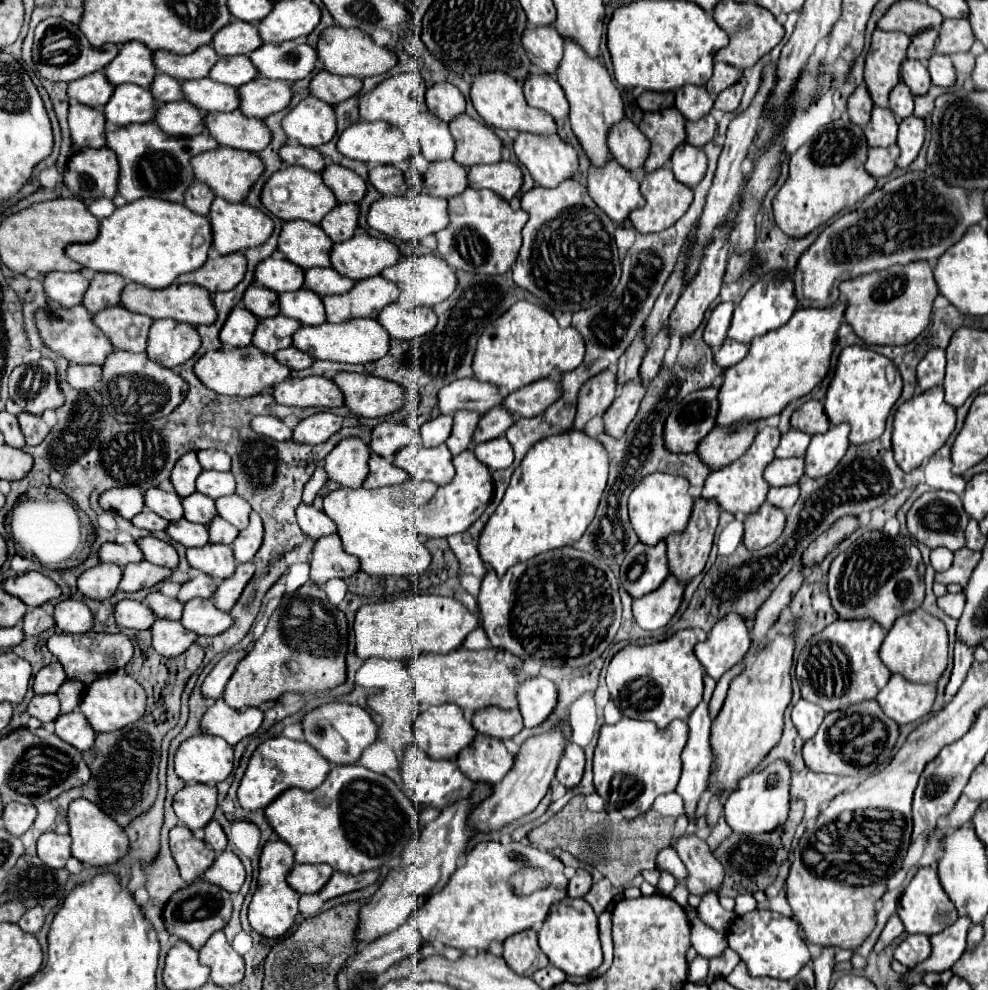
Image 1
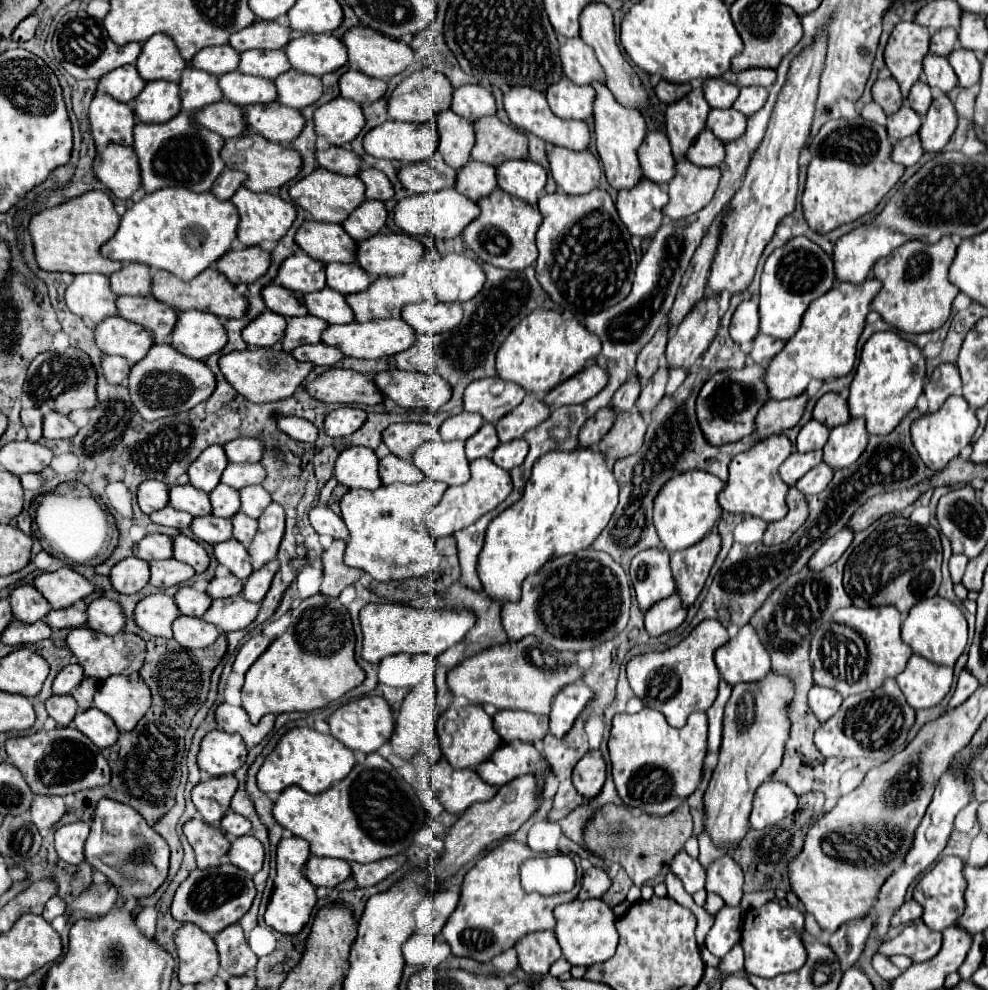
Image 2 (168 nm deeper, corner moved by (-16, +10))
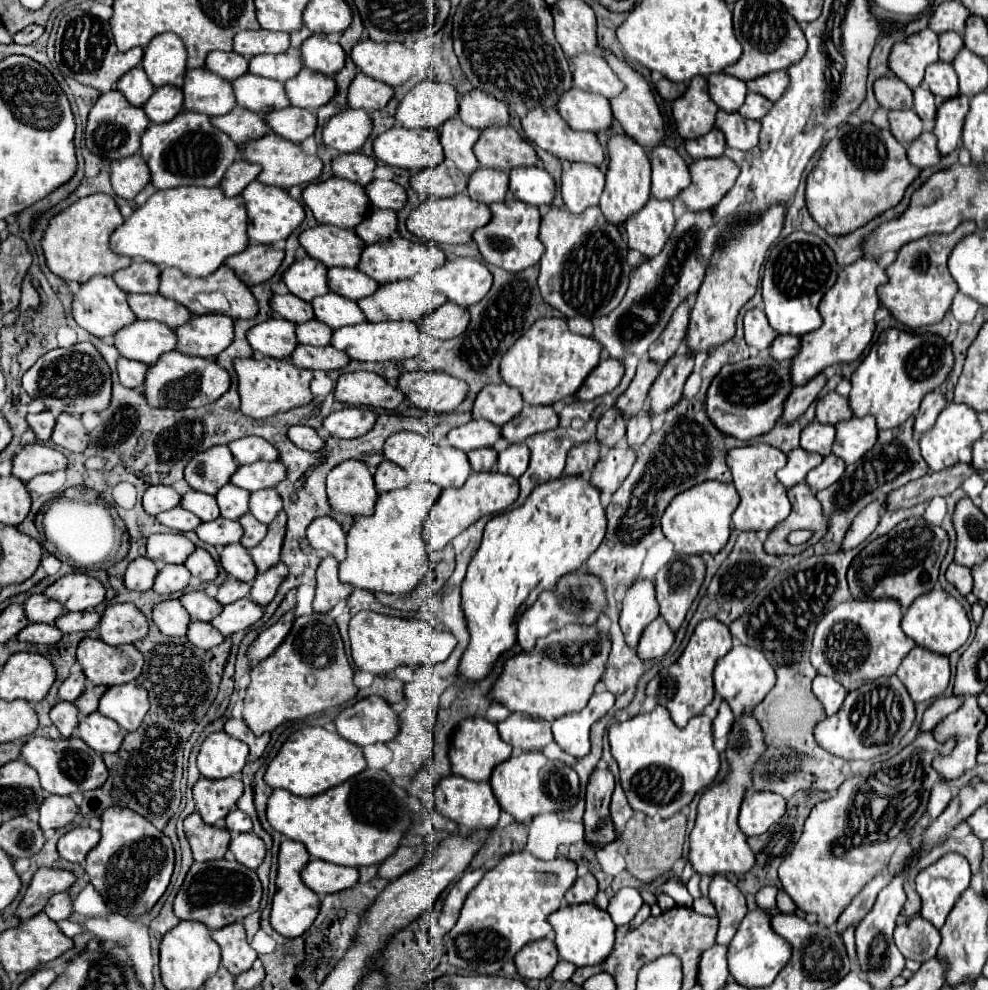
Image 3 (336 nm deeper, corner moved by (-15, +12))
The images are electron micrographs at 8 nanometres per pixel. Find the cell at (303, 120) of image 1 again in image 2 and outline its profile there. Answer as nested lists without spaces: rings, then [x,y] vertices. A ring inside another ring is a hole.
[[[338,96],[314,112],[314,124],[318,136],[328,138],[334,146],[344,146],[362,132],[366,118],[356,102]]]

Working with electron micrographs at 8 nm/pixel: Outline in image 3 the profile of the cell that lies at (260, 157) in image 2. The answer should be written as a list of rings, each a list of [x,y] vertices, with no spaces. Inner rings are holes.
[[[269,132],[257,140],[247,140],[245,144],[239,146],[241,152],[243,152],[243,160],[251,162],[251,164],[259,164],[261,166],[261,172],[257,176],[257,180],[261,184],[269,184],[269,186],[277,186],[277,188],[283,188],[283,190],[289,190],[291,186],[297,186],[297,184],[309,184],[313,182],[315,178],[319,178],[321,174],[321,160],[317,156],[307,156],[301,152],[301,148],[293,142],[287,142],[283,138],[279,138],[277,134]]]

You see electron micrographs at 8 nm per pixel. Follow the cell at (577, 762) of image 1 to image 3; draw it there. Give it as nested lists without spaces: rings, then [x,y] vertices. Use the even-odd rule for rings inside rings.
[[[595,768],[591,772],[587,792],[585,792],[583,824],[585,824],[587,842],[595,850],[603,848],[605,844],[611,844],[617,838],[609,818],[609,802],[611,802],[613,788],[615,788],[615,780],[609,770]]]

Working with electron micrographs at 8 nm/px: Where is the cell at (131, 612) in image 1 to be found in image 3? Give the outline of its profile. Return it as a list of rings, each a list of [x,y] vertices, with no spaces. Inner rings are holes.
[[[173,598],[157,602],[151,610],[151,620],[165,636],[185,636],[191,618],[187,610],[181,606],[181,602]]]

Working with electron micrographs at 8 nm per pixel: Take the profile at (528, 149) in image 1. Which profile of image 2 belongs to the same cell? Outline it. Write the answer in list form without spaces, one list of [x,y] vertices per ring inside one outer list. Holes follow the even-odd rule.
[[[554,146],[548,152],[548,160],[550,172],[564,194],[588,194],[598,188],[602,168],[600,160],[592,152],[574,152]]]

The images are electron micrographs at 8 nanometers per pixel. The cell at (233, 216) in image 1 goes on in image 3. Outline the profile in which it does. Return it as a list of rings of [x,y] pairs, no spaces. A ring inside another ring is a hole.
[[[253,180],[241,192],[241,198],[245,200],[245,208],[249,216],[247,236],[249,236],[249,242],[255,242],[255,244],[273,244],[273,242],[285,240],[305,218],[303,206],[297,200],[293,200],[285,190],[275,186],[263,186],[257,180]]]

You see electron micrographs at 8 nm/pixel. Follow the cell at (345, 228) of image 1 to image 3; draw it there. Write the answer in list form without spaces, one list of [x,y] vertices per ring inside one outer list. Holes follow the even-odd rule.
[[[373,208],[355,228],[355,234],[365,244],[385,240],[395,232],[397,232],[397,214],[393,210],[381,210],[381,208]]]

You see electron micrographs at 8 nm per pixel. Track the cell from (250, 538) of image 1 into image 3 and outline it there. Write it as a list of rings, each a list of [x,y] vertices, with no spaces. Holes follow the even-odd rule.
[[[281,510],[275,516],[275,520],[269,524],[267,536],[255,548],[251,548],[251,556],[253,556],[253,562],[259,572],[265,572],[267,568],[271,568],[279,562],[279,552],[281,552],[281,544],[283,544],[283,536],[285,536],[285,522],[287,522],[287,516]]]

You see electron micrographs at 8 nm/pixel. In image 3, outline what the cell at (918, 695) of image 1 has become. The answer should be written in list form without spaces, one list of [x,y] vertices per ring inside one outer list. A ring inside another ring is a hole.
[[[911,648],[903,658],[897,678],[907,688],[913,702],[925,702],[939,698],[949,684],[949,658],[935,656],[925,648]]]

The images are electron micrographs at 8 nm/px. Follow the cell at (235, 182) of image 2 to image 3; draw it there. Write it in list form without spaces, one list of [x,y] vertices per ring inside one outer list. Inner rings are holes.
[[[237,160],[231,164],[231,168],[227,170],[227,176],[223,176],[221,180],[221,190],[225,196],[237,196],[241,194],[241,190],[253,182],[257,178],[261,170],[257,168],[257,164],[249,164],[245,160]]]

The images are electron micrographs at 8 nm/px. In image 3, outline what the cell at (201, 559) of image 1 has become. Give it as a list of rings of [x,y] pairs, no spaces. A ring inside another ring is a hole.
[[[227,544],[221,550],[221,566],[225,568],[225,572],[241,582],[253,582],[253,578],[257,576],[257,568],[249,556],[249,552],[239,544]]]

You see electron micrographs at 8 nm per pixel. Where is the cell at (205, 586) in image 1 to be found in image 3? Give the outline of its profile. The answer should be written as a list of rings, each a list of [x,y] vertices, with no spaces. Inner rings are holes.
[[[227,578],[227,580],[219,586],[215,600],[221,602],[223,606],[225,606],[225,604],[231,604],[231,602],[235,602],[235,600],[239,600],[239,598],[245,598],[245,596],[249,594],[249,588],[251,588],[251,584],[247,584],[247,582],[239,582],[239,580],[235,580],[235,578]]]

